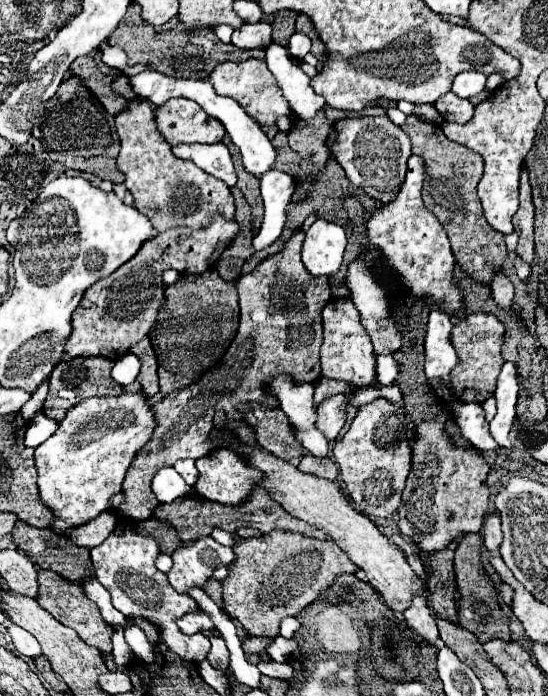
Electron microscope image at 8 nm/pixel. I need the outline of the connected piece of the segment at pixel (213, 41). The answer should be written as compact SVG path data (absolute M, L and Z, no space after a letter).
M129 3L127 13L119 27L111 33L111 45L119 45L127 53L127 65L149 63L155 71L177 77L177 79L205 79L217 63L221 61L243 61L243 59L265 59L263 49L237 49L233 44L224 44L215 33L201 29L201 31L185 31L183 25L177 25L169 31L157 31L141 19L141 9L135 3Z

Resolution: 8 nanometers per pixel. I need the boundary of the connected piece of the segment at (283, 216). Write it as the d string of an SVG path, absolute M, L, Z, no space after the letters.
M267 171L261 177L261 197L265 205L265 217L259 233L253 239L255 251L261 251L273 245L285 229L287 223L287 207L291 205L291 197L295 193L295 181L291 175L283 171Z

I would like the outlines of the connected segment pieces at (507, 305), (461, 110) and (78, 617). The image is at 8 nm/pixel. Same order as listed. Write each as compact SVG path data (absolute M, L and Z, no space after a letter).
M495 275L495 281L491 283L491 291L493 291L495 303L501 309L505 309L507 313L515 313L513 311L513 283L505 275Z
M445 93L435 101L437 111L443 119L455 123L467 123L473 117L473 103L469 99L461 99L455 93Z
M39 569L39 599L37 603L47 609L57 621L61 621L63 625L75 629L79 633L79 637L87 643L97 647L101 653L111 653L113 645L111 645L111 635L113 635L113 627L107 625L97 609L97 605L93 601L87 599L83 585L79 583L71 583L63 577L59 577L57 573Z

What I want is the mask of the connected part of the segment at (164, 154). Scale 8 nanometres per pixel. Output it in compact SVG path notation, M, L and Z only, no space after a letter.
M131 101L125 111L115 117L115 127L121 139L121 151L117 157L117 169L125 173L125 185L135 199L135 207L139 213L147 215L157 231L165 231L167 227L203 227L211 219L211 213L223 213L225 217L233 217L233 195L229 187L195 167L195 163L177 159L171 153L171 145L163 139L157 129L153 111L147 103Z

